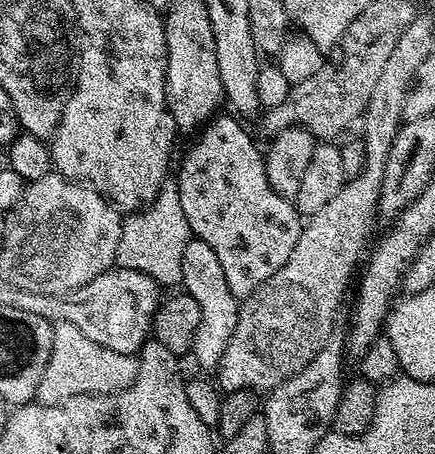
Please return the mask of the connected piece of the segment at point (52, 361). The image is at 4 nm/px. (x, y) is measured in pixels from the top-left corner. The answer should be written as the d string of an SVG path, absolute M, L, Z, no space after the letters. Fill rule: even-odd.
M67 322L53 323L52 352L48 356L48 364L44 368L44 376L40 376L37 401L43 406L53 402L63 402L81 394L114 394L117 390L128 388L136 380L138 360L133 354L112 352L112 348L104 348L92 340L88 340L73 324Z

